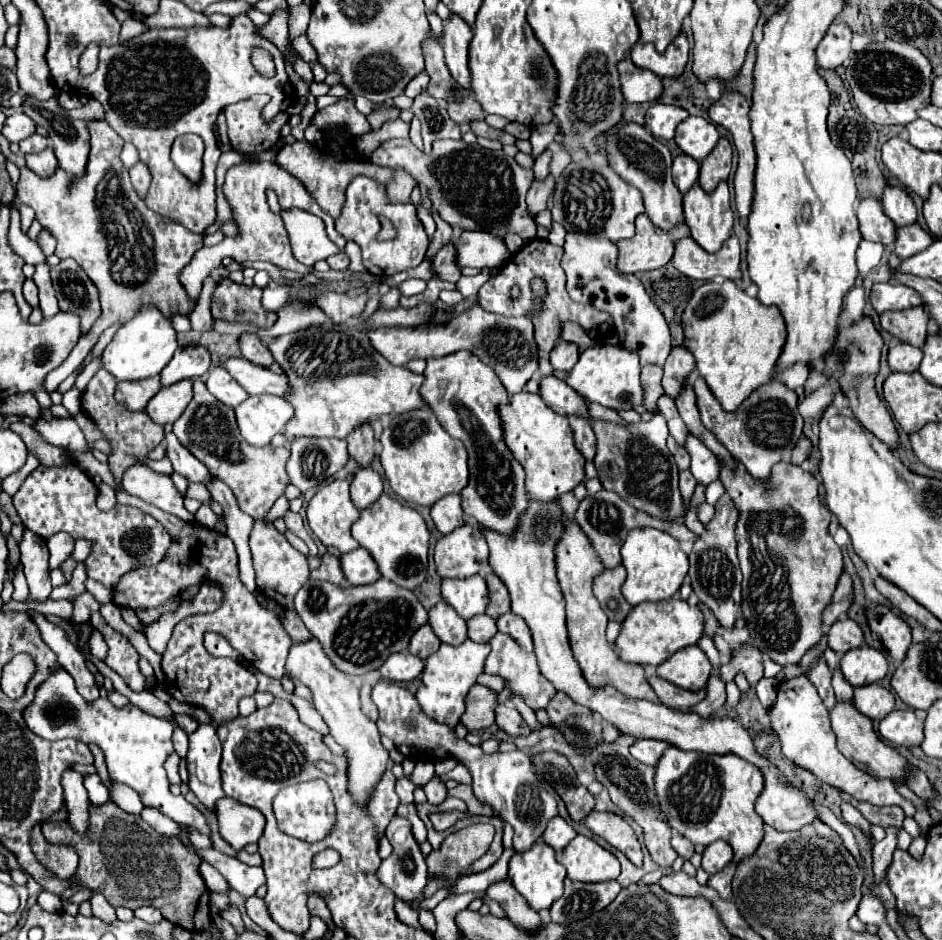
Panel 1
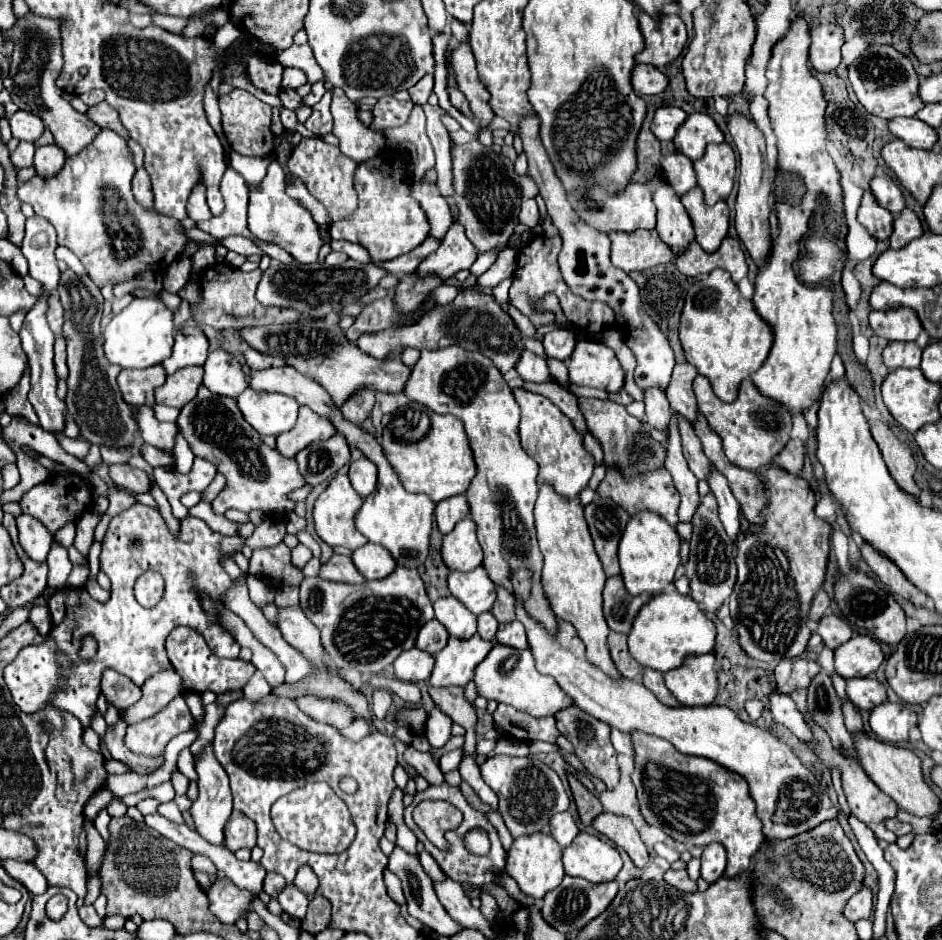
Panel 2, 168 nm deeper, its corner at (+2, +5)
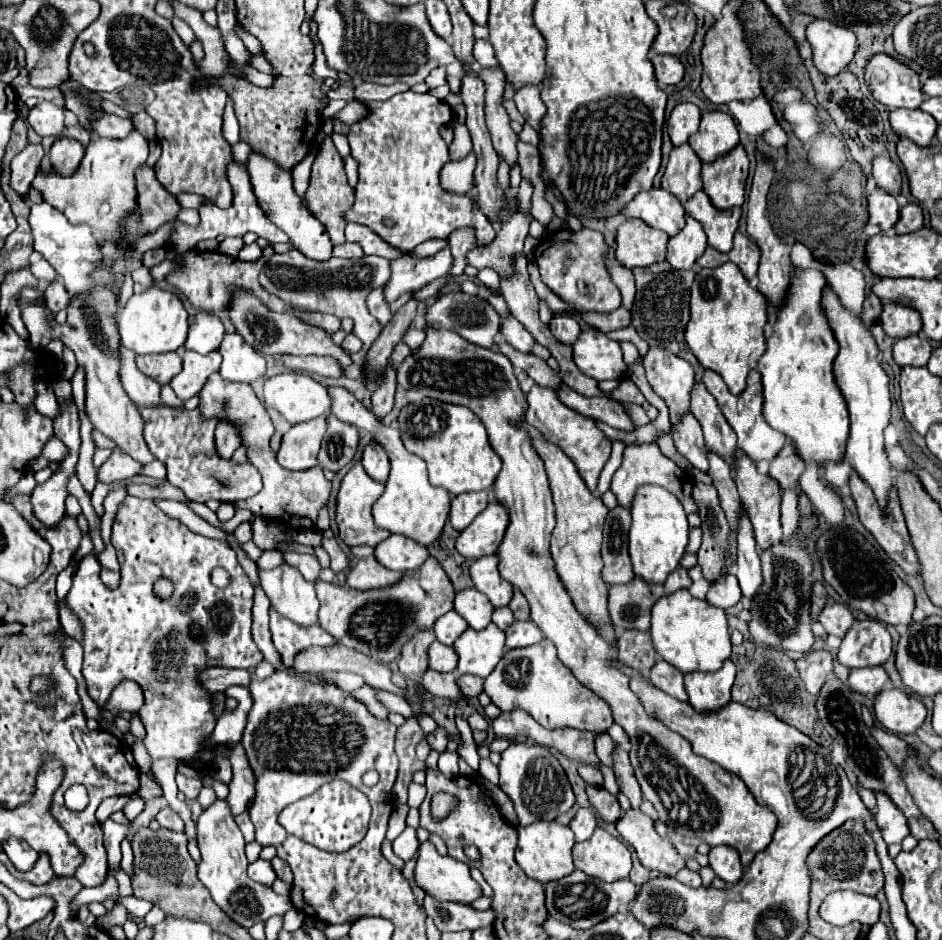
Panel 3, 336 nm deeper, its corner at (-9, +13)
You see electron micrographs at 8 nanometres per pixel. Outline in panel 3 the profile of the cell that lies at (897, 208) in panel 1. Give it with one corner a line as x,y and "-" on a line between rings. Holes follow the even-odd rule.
878,155
872,161
872,177
876,179
876,185
880,189
884,189
890,195
898,195
900,193
900,185
902,185
902,173
900,167
888,157
888,155

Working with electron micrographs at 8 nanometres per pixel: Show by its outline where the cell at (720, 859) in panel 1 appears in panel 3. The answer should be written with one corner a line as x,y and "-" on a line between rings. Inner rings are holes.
720,845
720,847
712,847
710,851
710,867
714,869
714,873
728,885
736,883
742,879
744,869
740,863
740,857
736,853
736,849
728,847
728,845

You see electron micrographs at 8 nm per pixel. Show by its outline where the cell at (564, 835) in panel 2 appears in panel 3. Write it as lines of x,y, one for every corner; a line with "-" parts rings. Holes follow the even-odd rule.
580,809
576,813
576,817
570,823
570,829
576,835
576,841
586,841
588,837
592,837
594,829
596,829
596,817
590,809

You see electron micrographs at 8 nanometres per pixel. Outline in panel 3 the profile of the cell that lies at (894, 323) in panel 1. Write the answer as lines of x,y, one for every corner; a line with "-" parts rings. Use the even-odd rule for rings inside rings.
886,303
880,315
882,329
892,339
902,339
908,335
920,333
920,313
916,309
898,305
898,303

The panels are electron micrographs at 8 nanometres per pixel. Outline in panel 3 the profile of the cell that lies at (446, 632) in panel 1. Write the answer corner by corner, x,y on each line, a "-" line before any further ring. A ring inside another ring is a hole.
474,587
456,593
454,609
476,631
488,627
488,623
492,621
492,613
494,613
494,605
488,601
488,597
484,593
480,593
478,589
474,589

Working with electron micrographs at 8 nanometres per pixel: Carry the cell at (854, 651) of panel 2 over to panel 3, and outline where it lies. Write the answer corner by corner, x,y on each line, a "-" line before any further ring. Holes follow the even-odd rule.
876,619
854,621
838,649
838,661
850,669
886,663
892,653
892,639

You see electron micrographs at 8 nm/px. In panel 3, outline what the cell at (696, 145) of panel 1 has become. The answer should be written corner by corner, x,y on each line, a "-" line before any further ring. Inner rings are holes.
722,111
704,113
698,133
694,133
688,143
702,163
712,163
738,145
736,123

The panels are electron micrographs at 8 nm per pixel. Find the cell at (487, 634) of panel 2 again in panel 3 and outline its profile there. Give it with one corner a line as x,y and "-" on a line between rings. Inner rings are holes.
498,607
498,609
494,611
494,615
492,615
492,621
494,621
502,631
506,631
506,629
514,623
514,615
512,615
510,607

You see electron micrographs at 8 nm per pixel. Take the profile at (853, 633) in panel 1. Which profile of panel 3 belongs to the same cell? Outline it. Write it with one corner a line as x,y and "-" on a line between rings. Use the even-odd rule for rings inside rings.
828,603
820,611
818,621
826,629
826,633
836,635
836,637
844,637
844,633
852,627
854,617
852,617
852,613
850,613
850,609
846,605
842,605
842,603

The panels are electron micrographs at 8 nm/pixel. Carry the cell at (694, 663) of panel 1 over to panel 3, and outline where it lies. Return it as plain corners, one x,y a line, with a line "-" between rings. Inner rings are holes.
732,661
724,663
724,669
716,673
686,673
684,685
688,691
688,703
698,713
712,713
730,703
730,689
736,677

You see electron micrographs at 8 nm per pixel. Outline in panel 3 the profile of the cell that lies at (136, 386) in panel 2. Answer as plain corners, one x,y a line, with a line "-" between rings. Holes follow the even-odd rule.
176,351
158,353
158,355
140,355
136,363
140,365
142,373
148,373
148,377
160,381
160,385
170,383
170,379
182,369
182,359

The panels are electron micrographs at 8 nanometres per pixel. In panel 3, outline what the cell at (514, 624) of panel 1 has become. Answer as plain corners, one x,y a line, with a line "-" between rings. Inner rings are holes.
514,621
514,625
506,629
506,649
528,647
542,639
544,635
532,621

